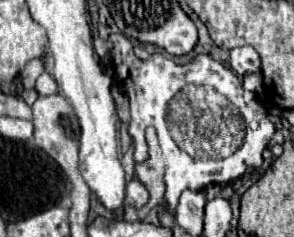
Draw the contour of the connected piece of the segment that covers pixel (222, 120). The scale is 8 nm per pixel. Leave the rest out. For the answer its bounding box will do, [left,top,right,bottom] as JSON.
[108,34,274,212]

